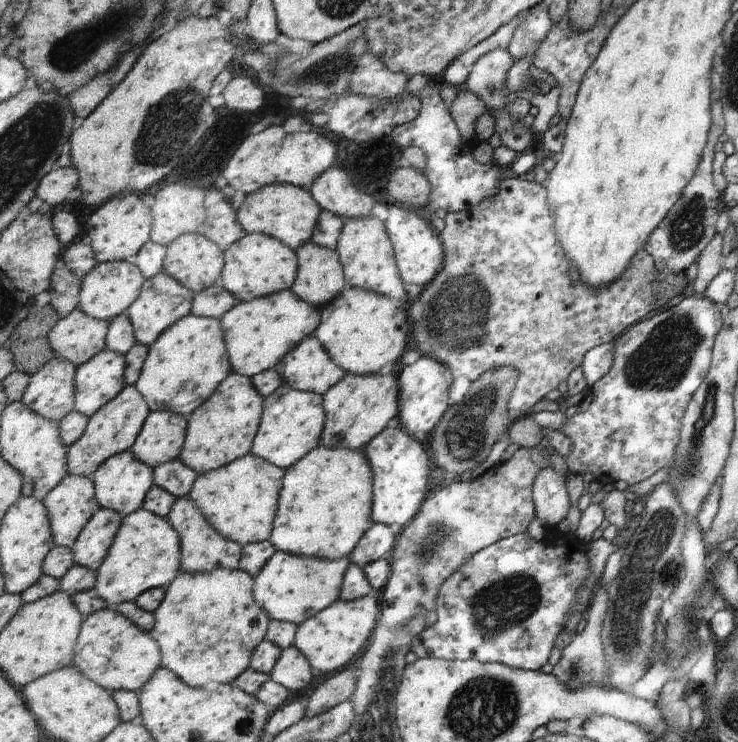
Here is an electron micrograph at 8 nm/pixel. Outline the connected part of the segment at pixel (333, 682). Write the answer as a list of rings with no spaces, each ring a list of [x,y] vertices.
[[[354,662],[349,668],[339,671],[321,683],[309,697],[306,718],[315,718],[329,712],[344,701],[351,701],[359,677],[359,664]]]

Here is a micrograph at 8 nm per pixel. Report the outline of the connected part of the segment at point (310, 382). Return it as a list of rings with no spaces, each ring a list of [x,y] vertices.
[[[313,334],[309,338],[305,338],[295,350],[291,350],[274,369],[266,370],[261,374],[255,375],[253,381],[255,388],[257,388],[259,394],[262,394],[264,399],[271,396],[274,392],[277,392],[284,384],[301,391],[324,395],[326,392],[329,392],[333,386],[337,385],[338,382],[341,382],[343,377],[346,376],[346,373],[347,372],[331,358],[331,354],[327,352],[326,347],[324,347],[322,342]]]

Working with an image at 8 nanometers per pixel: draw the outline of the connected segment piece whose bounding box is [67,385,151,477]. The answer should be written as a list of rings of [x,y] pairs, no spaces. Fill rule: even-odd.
[[[126,385],[118,397],[90,417],[85,434],[68,447],[67,460],[70,474],[93,477],[106,460],[116,454],[129,451],[130,447],[138,441],[139,434],[142,433],[142,428],[150,417],[150,412],[151,408],[138,387]]]

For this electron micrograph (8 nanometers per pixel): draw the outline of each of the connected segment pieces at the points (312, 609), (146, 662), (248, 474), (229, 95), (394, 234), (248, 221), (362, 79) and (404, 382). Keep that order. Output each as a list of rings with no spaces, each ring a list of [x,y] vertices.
[[[278,550],[262,572],[254,577],[255,598],[272,619],[303,624],[340,599],[343,581],[351,563],[350,557],[325,560]]]
[[[111,609],[99,610],[91,616],[84,618],[81,632],[78,636],[78,646],[75,649],[74,665],[110,692],[115,690],[129,690],[137,693],[151,680],[151,677],[162,667],[162,650],[159,643],[151,636],[151,633],[141,630],[131,619]]]
[[[251,453],[231,462],[231,464],[227,464],[227,466],[200,474],[197,482],[193,485],[191,494],[188,494],[188,496],[195,500],[199,510],[206,515],[206,518],[221,534],[244,547],[251,543],[270,540],[276,514],[278,513],[279,496],[282,492],[285,473],[285,469],[279,468],[279,466],[267,462],[267,459]]]
[[[237,76],[231,80],[223,95],[228,108],[243,112],[257,112],[265,104],[261,86],[245,76]]]
[[[394,205],[388,208],[389,216],[385,222],[391,242],[394,243],[396,262],[402,279],[407,284],[419,284],[419,286],[431,284],[431,281],[442,272],[446,262],[446,247],[441,244],[440,236],[437,236],[435,230],[415,212]]]
[[[279,183],[263,186],[261,190],[247,195],[238,210],[238,217],[248,233],[271,235],[297,250],[312,240],[322,212],[322,206],[319,206],[309,189]]]
[[[367,52],[361,56],[359,66],[351,76],[349,90],[359,96],[389,100],[409,93],[407,90],[409,78],[407,74],[391,72],[389,68],[385,68],[383,60]]]
[[[422,355],[415,364],[407,366],[401,371],[398,380],[399,390],[402,391],[398,414],[400,425],[416,438],[433,432],[449,408],[449,388],[453,382],[449,368],[438,359]]]

